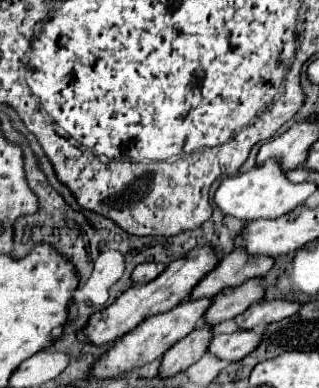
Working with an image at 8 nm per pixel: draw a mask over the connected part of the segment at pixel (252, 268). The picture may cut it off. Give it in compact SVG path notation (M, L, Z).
M239 248L227 254L215 270L207 272L201 282L191 290L187 300L199 300L219 294L225 288L239 286L251 278L261 278L273 266L273 258L269 256L243 256Z

